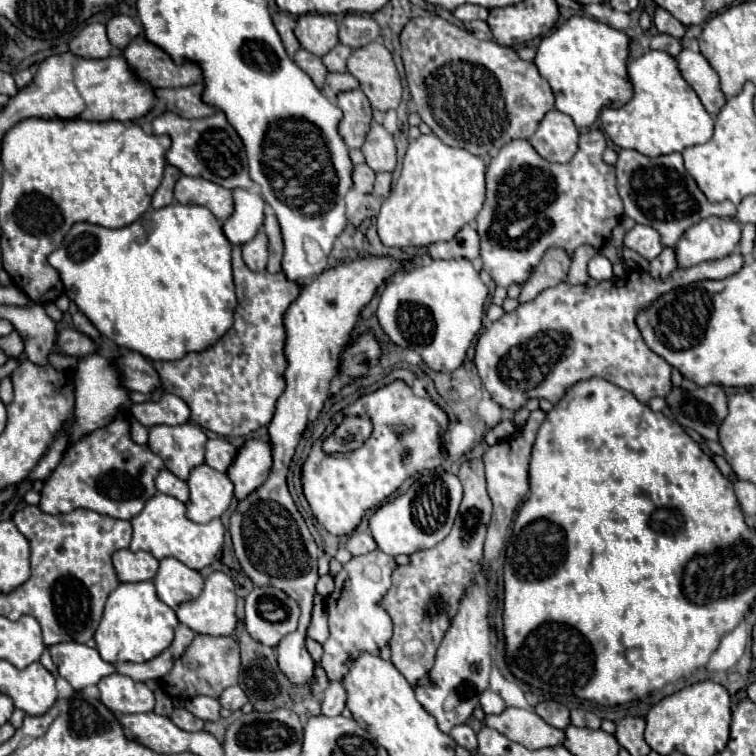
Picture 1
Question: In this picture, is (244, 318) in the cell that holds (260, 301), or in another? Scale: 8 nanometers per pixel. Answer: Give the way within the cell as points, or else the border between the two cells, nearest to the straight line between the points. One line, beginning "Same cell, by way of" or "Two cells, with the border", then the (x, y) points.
Same cell, by way of (255, 311)

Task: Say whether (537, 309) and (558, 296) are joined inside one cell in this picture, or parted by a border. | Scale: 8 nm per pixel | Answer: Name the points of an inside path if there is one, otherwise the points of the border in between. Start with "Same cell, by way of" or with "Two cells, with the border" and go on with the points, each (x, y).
Same cell, by way of (547, 301)

